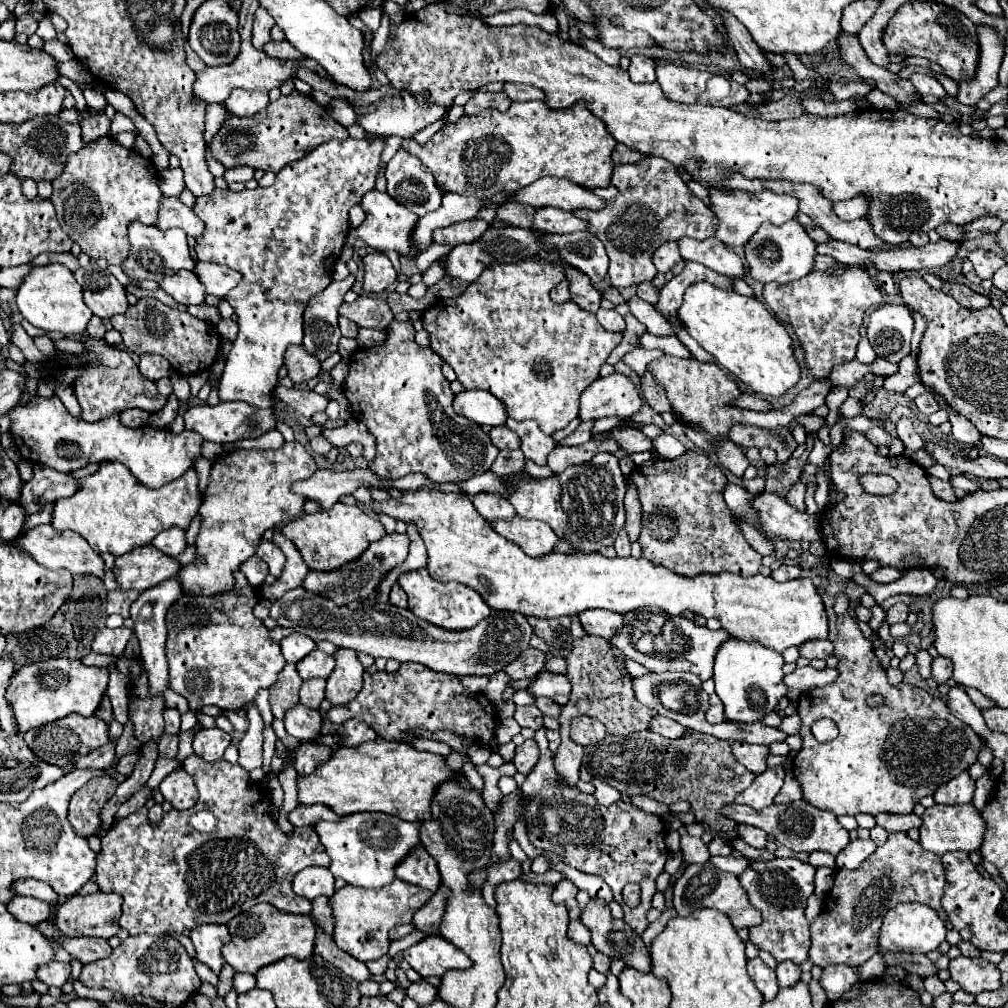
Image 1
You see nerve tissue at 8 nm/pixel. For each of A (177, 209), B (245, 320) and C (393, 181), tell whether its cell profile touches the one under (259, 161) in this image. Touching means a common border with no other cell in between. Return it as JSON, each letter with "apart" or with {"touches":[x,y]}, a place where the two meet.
{"A":"apart","B":{"touches":[312,150]},"C":"apart"}

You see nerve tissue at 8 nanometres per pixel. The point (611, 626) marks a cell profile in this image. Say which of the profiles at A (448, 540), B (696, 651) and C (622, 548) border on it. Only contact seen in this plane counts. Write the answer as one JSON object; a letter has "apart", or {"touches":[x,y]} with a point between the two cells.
{"A":{"touches":[600,608]},"B":{"touches":[620,628]},"C":"apart"}

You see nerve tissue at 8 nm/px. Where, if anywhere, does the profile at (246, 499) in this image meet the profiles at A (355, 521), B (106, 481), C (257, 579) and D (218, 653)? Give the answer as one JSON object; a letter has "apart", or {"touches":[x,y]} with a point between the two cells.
{"A":{"touches":[291,519]},"B":{"touches":[201,505]},"C":{"touches":[246,559]},"D":{"touches":[214,595]}}

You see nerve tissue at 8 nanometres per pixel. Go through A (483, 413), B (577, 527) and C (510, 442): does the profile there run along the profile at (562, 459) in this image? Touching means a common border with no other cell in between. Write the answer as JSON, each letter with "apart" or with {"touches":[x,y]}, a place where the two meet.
{"A":"apart","B":{"touches":[579,463]},"C":"apart"}

